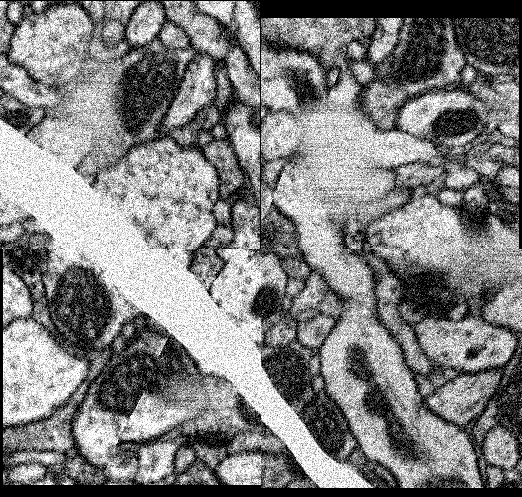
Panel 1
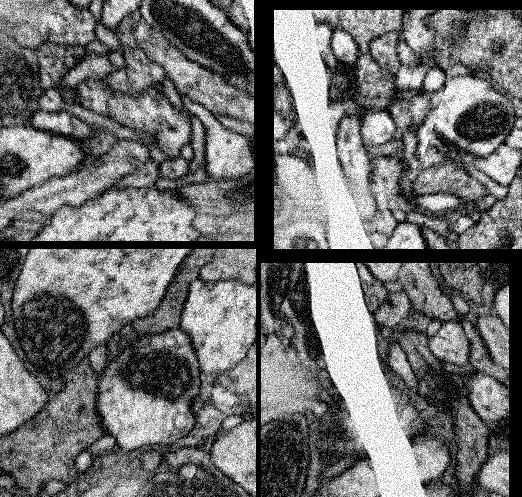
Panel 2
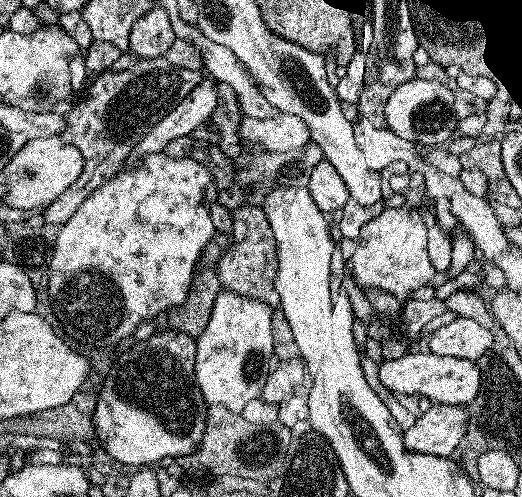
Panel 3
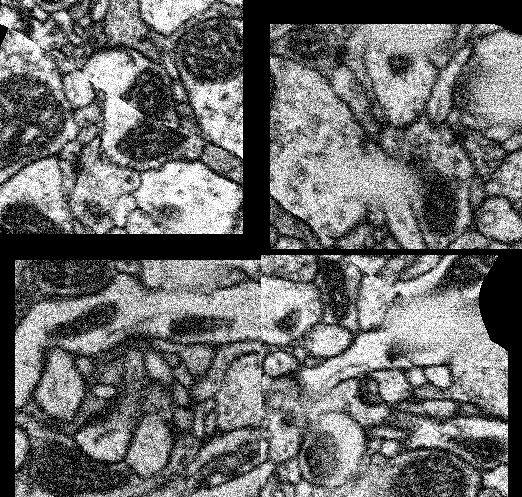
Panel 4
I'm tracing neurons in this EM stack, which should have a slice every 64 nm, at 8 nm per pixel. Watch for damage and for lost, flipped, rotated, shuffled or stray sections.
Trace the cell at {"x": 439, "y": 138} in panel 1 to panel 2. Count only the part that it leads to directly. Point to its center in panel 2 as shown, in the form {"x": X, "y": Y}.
{"x": 471, "y": 115}

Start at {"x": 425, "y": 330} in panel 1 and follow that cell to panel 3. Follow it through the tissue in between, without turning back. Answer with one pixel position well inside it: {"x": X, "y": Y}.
{"x": 452, "y": 381}

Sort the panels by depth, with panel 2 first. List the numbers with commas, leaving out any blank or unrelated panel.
2, 4, 3, 1

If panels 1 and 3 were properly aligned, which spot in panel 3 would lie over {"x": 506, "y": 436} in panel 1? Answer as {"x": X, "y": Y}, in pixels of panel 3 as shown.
{"x": 497, "y": 461}

